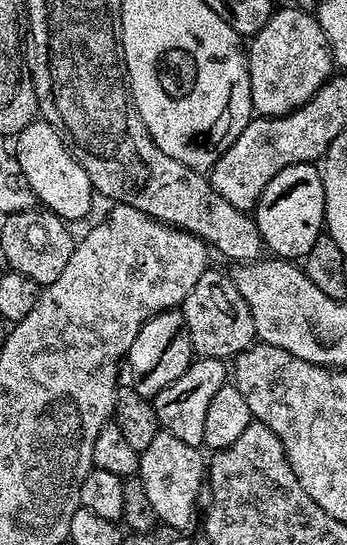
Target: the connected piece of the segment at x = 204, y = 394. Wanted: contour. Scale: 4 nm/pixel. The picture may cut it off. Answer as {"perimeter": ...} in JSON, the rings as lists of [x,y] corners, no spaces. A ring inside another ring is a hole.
{"perimeter":[[[209,356],[193,359],[192,365],[185,370],[182,378],[174,378],[174,382],[166,386],[166,390],[151,397],[161,429],[186,442],[186,446],[200,448],[204,443],[206,410],[209,409],[214,394],[218,394],[218,390],[222,390],[222,386],[229,383],[229,380],[230,368],[225,361]]]}

